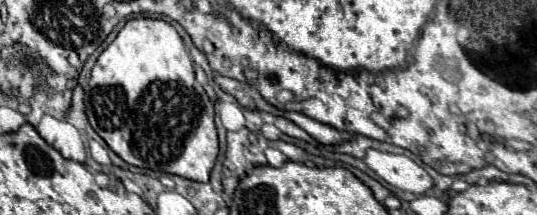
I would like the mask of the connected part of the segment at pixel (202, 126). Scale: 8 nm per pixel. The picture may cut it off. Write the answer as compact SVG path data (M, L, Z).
M147 17L127 21L93 67L89 87L85 89L85 107L91 127L125 163L199 183L209 181L209 173L219 155L213 103L195 79L193 63L181 35L167 21Z

